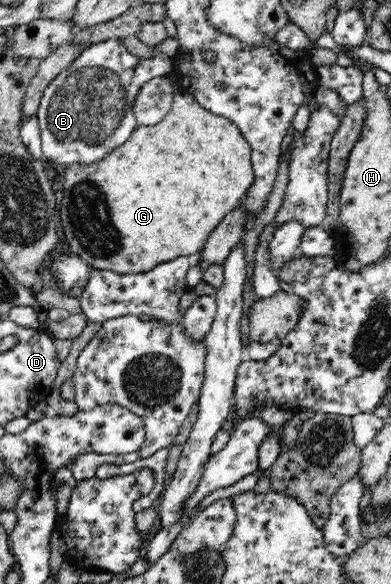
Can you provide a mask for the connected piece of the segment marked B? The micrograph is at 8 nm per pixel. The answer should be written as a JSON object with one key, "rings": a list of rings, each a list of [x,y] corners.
{"rings":[[[115,41],[95,43],[84,48],[81,54],[45,87],[40,100],[36,116],[46,164],[60,166],[63,170],[75,163],[90,165],[103,160],[111,151],[127,142],[139,126],[135,118],[134,102],[141,87],[152,78],[169,74],[172,65],[173,59],[169,57],[137,57],[131,54],[126,46]]]}

